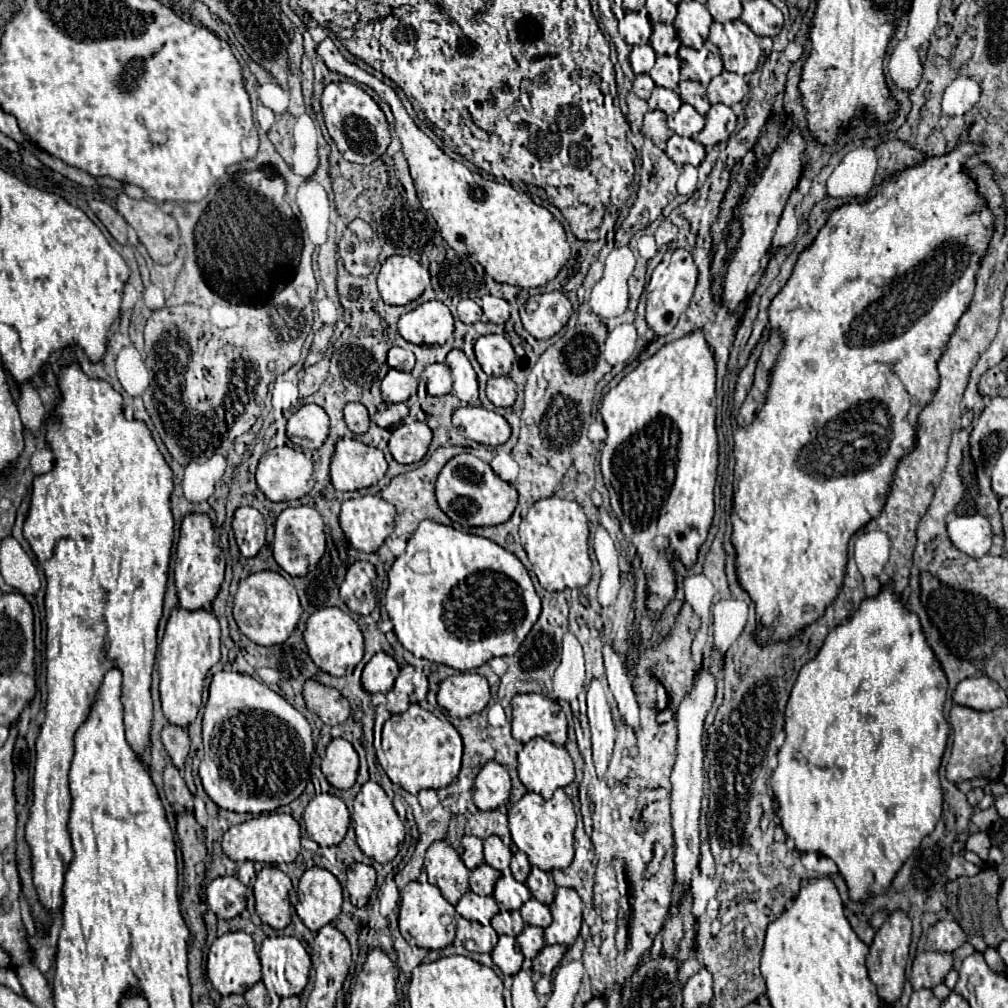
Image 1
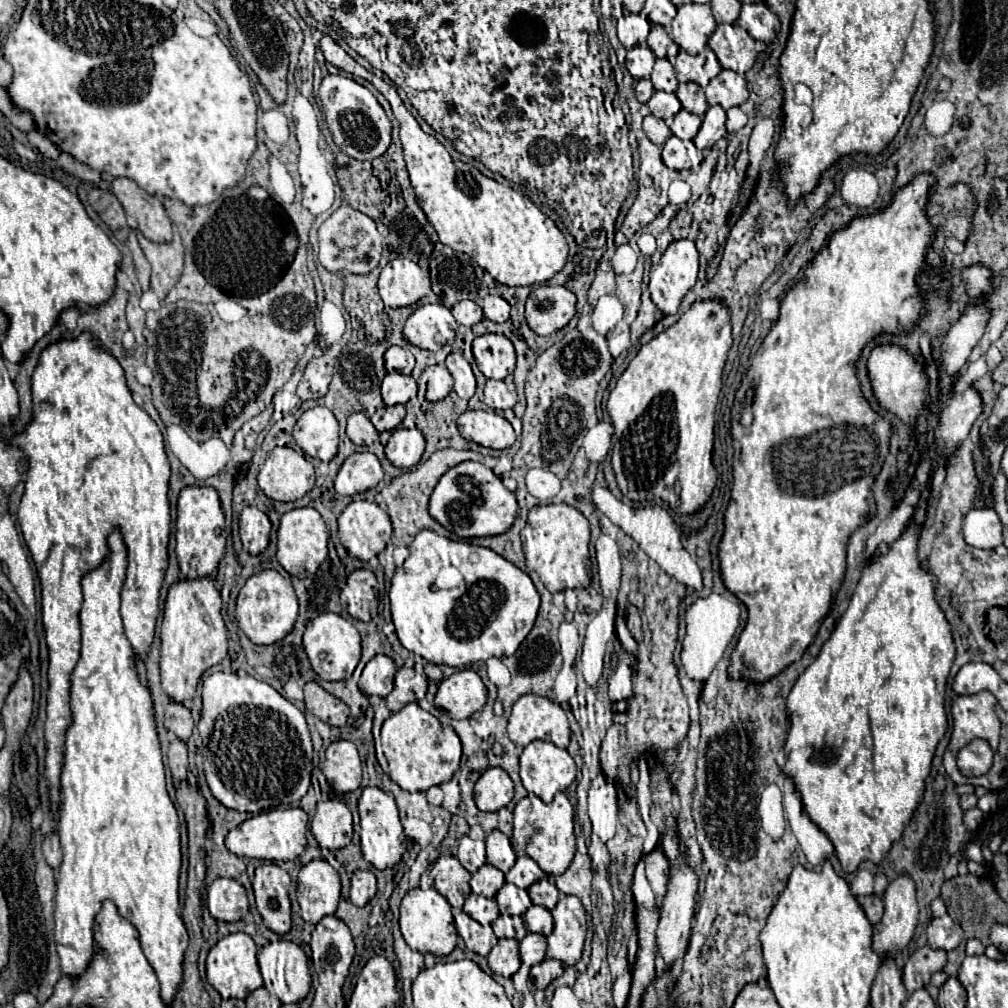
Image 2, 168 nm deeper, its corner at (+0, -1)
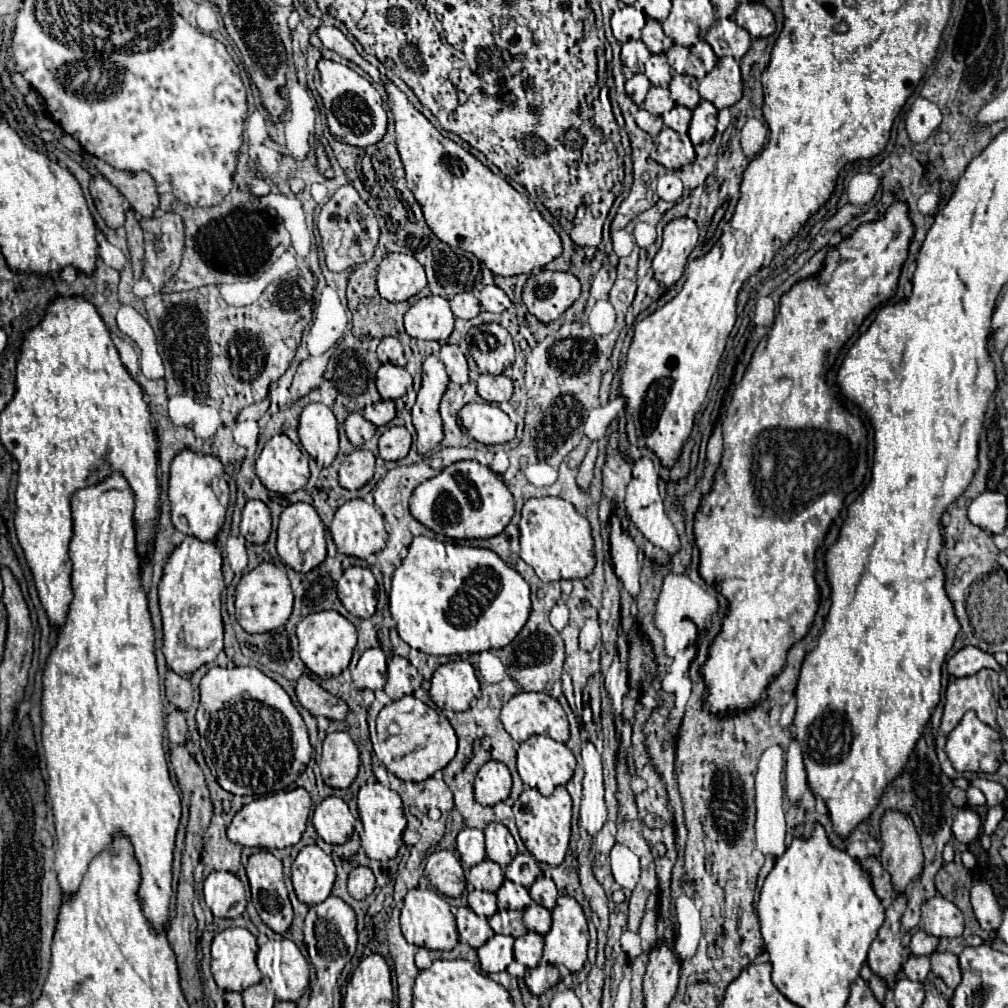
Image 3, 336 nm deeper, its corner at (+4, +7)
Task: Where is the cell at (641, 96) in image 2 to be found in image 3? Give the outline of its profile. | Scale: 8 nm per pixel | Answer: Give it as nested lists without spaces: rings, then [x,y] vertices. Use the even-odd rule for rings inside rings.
[[[634,75],[630,81],[626,81],[628,97],[640,107],[644,103],[644,97],[646,97],[648,89],[650,89],[650,83],[648,83],[648,79],[644,79],[644,75]]]

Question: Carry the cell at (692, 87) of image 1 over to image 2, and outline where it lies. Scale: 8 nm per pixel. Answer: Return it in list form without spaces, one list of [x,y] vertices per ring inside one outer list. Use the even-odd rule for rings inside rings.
[[[680,83],[676,89],[676,97],[680,99],[682,107],[698,117],[702,117],[708,109],[708,101],[704,97],[704,89],[698,83]]]

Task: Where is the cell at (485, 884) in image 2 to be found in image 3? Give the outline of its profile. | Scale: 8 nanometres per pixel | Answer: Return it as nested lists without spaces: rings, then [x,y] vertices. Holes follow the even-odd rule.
[[[484,859],[482,863],[478,863],[476,867],[472,867],[466,873],[466,879],[474,885],[474,889],[498,891],[498,887],[504,881],[504,873],[502,873],[502,867],[498,863],[492,863],[490,859]]]

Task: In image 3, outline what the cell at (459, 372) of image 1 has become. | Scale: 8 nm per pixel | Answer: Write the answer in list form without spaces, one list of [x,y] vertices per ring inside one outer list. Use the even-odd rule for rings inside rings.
[[[448,343],[442,345],[438,357],[446,365],[446,371],[448,371],[450,381],[460,383],[460,385],[468,383],[468,363],[466,363],[466,357],[460,351],[458,345],[448,345]]]

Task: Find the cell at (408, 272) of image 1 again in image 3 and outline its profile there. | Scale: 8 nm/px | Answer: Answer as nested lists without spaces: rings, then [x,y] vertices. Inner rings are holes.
[[[388,253],[378,267],[378,291],[386,301],[406,301],[426,287],[424,267],[404,253]]]

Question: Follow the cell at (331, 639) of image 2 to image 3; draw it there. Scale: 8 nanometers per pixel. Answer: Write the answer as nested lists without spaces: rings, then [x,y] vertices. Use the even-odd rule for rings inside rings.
[[[320,611],[320,613],[306,615],[296,625],[296,635],[300,643],[300,659],[318,677],[340,675],[348,667],[352,659],[352,651],[356,647],[356,629],[338,611]]]

